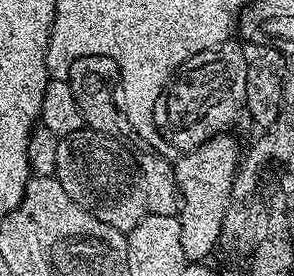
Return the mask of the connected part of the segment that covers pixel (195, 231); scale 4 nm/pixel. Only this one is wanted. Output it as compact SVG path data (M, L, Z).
M222 133L192 151L184 152L173 164L179 192L179 218L183 225L180 236L184 241L191 243L194 239L199 247L218 246L222 242L224 214L230 210L233 179L242 155L242 148L237 148L233 133Z

